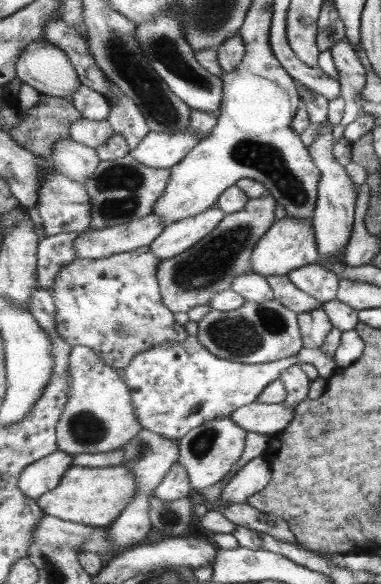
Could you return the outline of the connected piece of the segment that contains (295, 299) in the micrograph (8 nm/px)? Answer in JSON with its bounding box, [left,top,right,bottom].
[267,275,324,314]

